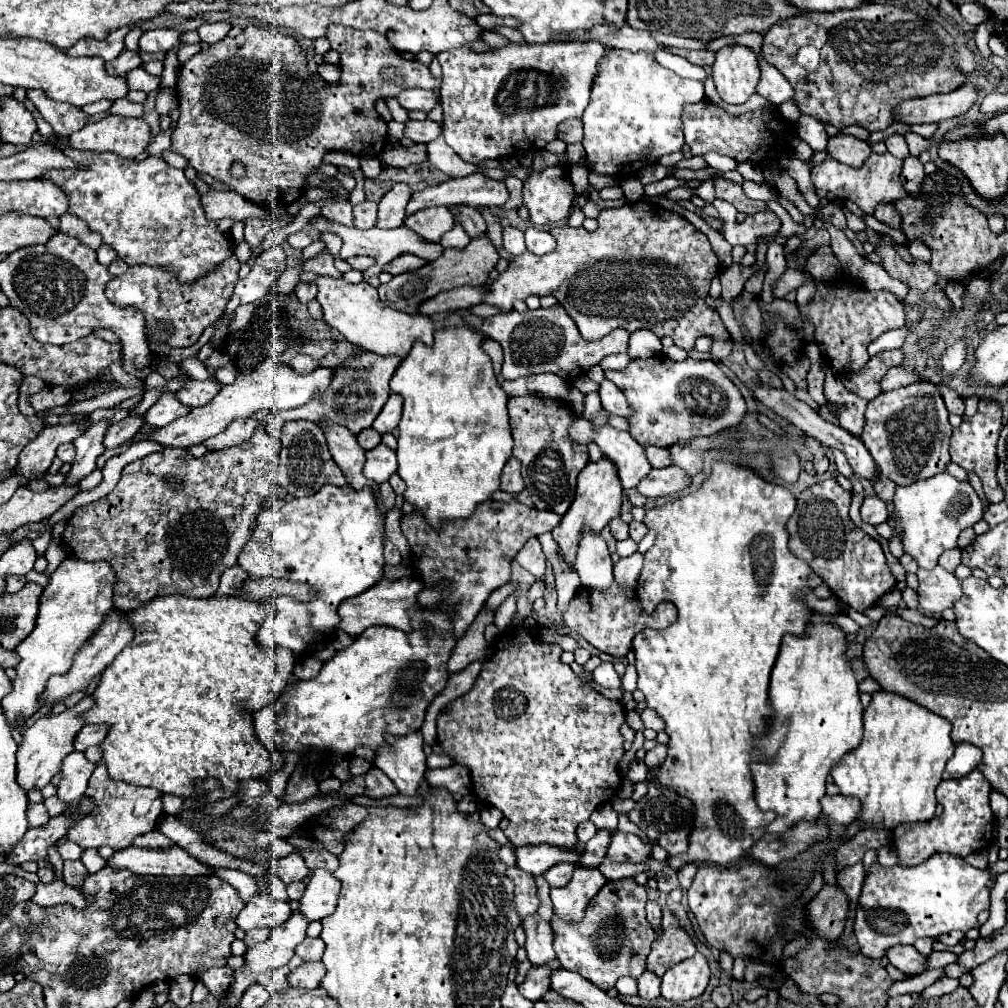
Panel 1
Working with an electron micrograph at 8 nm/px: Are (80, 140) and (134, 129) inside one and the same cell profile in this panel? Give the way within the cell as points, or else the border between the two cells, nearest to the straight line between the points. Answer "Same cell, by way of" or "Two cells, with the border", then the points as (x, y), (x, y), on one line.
Same cell, by way of (101, 128), (130, 133)

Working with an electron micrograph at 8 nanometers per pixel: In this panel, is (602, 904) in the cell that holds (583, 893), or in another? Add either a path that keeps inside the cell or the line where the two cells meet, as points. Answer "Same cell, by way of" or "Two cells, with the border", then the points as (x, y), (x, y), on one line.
Two cells, with the border (578, 922), (583, 920), (590, 902), (595, 898), (595, 895), (598, 895), (598, 892), (608, 880)

